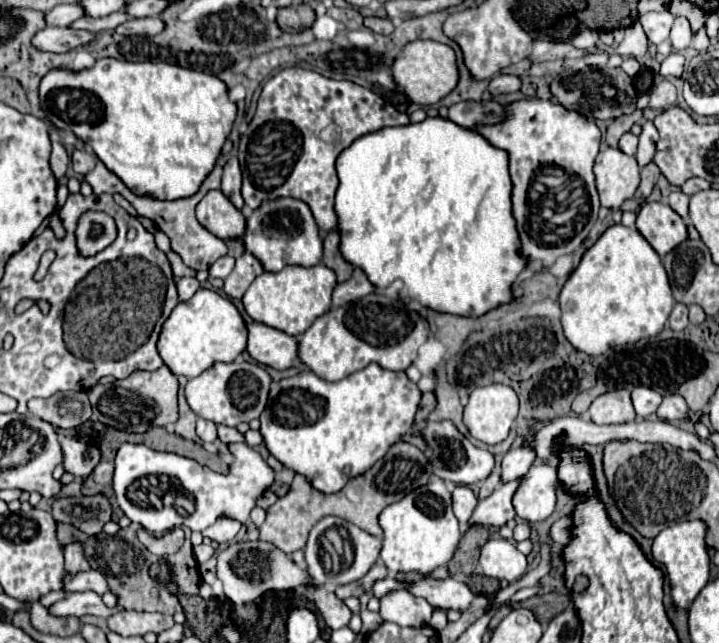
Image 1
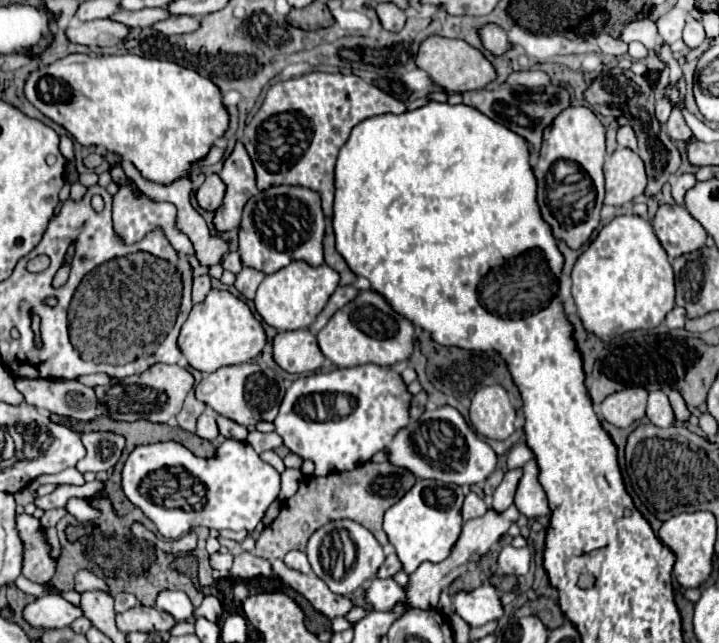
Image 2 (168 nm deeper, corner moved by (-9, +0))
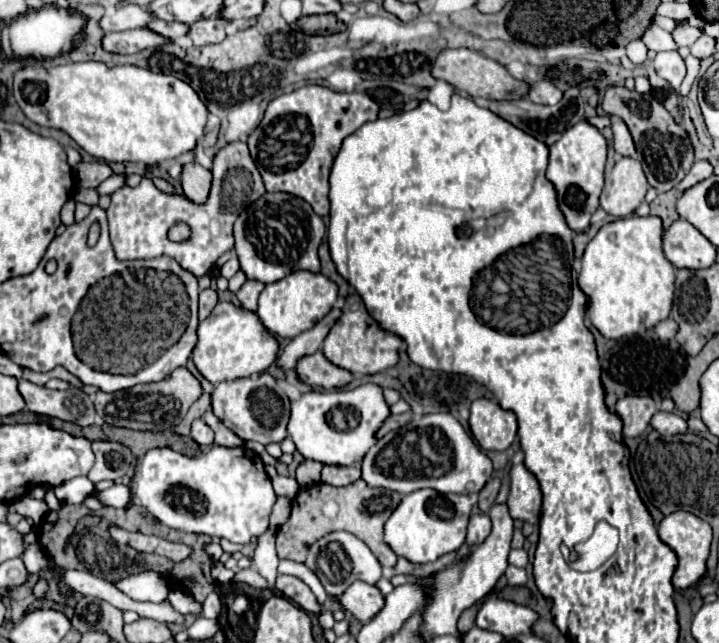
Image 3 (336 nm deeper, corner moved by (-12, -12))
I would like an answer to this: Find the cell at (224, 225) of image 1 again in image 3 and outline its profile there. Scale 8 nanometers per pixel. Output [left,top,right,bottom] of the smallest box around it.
[182,164,212,204]

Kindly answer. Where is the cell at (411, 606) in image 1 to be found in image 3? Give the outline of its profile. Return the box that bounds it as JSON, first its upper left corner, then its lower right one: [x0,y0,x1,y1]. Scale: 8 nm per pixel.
[338,580,384,624]

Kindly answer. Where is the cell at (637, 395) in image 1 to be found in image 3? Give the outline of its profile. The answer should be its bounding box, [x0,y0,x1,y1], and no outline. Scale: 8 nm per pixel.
[650,410,688,436]

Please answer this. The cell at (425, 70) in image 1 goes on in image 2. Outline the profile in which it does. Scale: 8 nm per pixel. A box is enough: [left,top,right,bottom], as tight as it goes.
[417,36,497,92]

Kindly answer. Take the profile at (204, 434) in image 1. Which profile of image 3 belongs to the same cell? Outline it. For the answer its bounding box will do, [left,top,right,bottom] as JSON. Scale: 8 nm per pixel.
[192,418,214,446]

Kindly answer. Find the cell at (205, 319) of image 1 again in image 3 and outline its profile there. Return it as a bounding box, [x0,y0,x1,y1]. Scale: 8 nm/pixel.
[192,302,278,384]

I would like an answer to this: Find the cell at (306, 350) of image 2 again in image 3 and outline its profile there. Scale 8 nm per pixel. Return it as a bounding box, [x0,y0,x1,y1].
[296,350,352,388]

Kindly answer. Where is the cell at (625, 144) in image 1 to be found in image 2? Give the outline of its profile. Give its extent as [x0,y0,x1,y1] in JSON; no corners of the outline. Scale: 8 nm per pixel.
[617,126,637,150]

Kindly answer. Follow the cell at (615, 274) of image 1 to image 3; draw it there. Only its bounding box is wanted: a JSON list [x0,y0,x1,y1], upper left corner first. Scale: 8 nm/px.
[578,216,674,340]

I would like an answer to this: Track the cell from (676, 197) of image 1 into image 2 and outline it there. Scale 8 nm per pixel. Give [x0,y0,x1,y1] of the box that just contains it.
[673,174,695,204]

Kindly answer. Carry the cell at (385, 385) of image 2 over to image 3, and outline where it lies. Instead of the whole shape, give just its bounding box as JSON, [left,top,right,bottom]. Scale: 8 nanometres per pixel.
[288,382,390,466]

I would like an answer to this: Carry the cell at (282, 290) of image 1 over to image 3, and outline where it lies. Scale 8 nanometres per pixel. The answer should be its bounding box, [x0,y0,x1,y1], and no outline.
[258,270,338,338]

